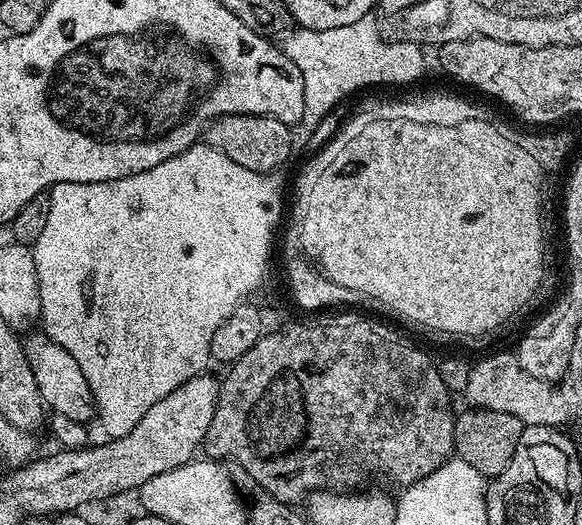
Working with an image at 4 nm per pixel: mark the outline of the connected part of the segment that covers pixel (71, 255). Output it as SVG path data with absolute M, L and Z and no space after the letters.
M200 141L189 149L177 153L177 157L169 157L169 161L161 161L161 165L153 165L153 169L145 169L145 173L133 173L129 177L121 177L117 181L57 183L50 188L49 194L51 196L49 218L45 220L45 229L41 229L41 237L37 237L37 241L31 247L33 261L36 265L36 279L39 282L39 314L41 316L41 324L43 323L41 331L42 334L48 335L53 341L57 341L57 345L61 345L61 349L65 349L65 353L69 353L69 357L73 357L73 361L77 361L77 365L81 365L81 373L85 373L85 381L89 381L89 389L95 398L98 422L103 422L104 429L108 431L106 434L110 438L116 439L125 433L129 433L129 429L133 429L133 425L137 425L137 421L141 421L141 417L145 417L145 413L149 413L149 409L153 409L153 405L157 405L157 401L161 401L161 397L173 393L173 389L177 389L177 385L189 381L195 375L204 374L208 370L207 363L210 364L212 362L211 342L213 341L213 333L217 333L217 329L227 320L229 313L233 313L233 309L250 296L247 294L253 290L253 285L255 285L255 271L261 272L264 276L268 274L269 260L263 256L263 231L274 232L276 230L271 224L271 191L263 191L263 185L255 183L255 179L251 179L251 177L229 175L225 169L219 167L219 151L213 149L213 161L211 161L211 147L208 147L206 142Z

